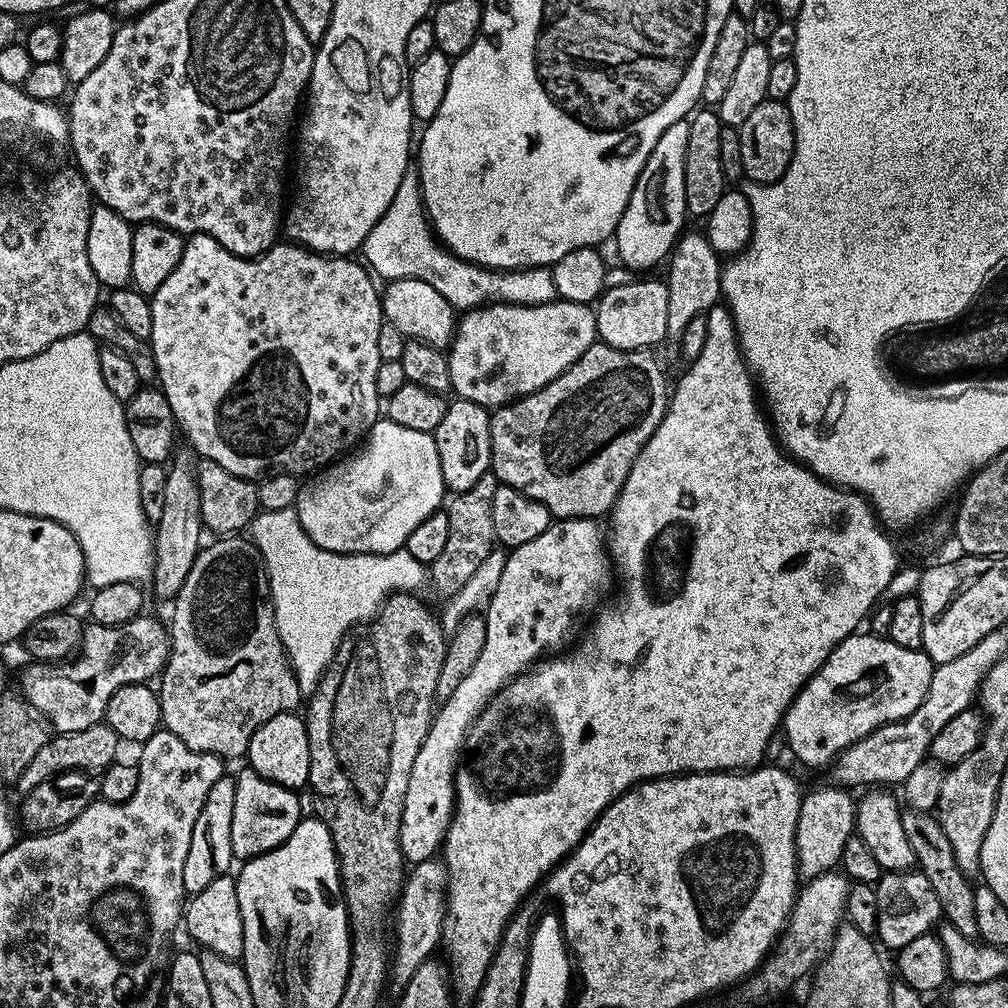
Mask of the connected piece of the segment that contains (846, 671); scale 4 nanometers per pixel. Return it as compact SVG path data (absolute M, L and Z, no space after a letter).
M853 634L846 637L826 658L819 670L804 683L792 705L784 713L782 736L788 739L792 752L804 764L812 768L831 765L840 753L851 744L858 743L874 730L896 720L905 720L922 706L930 690L934 665L928 653L918 648L903 648L893 640L880 636L860 636Z

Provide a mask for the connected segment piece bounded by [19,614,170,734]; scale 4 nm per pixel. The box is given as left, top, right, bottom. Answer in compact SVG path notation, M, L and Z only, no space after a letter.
M141 614L119 626L95 622L89 625L82 632L84 656L69 664L32 662L20 676L19 691L23 699L36 712L40 711L41 717L48 716L47 723L52 723L56 727L55 731L60 734L81 732L101 723L110 698L119 688L151 681L151 676L159 677L168 665L170 632L154 617Z

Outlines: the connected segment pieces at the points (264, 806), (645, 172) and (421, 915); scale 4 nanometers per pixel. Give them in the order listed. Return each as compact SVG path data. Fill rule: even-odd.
M244 770L241 776L235 777L235 782L234 818L230 830L232 854L233 857L245 861L251 860L253 856L261 856L264 852L274 850L279 844L286 842L286 838L290 838L290 834L294 834L294 830L300 825L302 813L300 813L300 800L296 797L299 795L293 789L282 786L273 780L262 778L257 772Z
M687 119L679 120L660 135L652 157L640 171L630 202L618 222L614 241L616 240L616 248L620 251L621 262L628 268L652 268L660 263L663 265L682 235L688 211L684 181L684 159L690 138L688 126Z
M436 858L415 865L407 873L404 891L399 899L404 904L404 910L396 916L394 957L390 966L390 984L396 990L403 990L410 978L414 978L414 970L427 962L433 955L436 944L438 948L441 943L446 927L448 881L447 867Z

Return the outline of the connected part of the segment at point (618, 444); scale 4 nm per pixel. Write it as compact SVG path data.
M603 342L592 344L563 374L554 378L547 386L540 388L537 392L531 392L528 396L521 396L520 399L512 401L511 404L505 404L503 408L497 408L491 413L491 471L495 473L499 483L517 488L522 494L545 504L552 511L553 517L574 520L577 518L600 518L603 512L611 513L615 509L616 500L620 497L622 486L626 482L638 454L644 449L646 442L654 434L654 430L660 425L665 412L670 407L670 384L667 382L664 373L654 366L651 351L623 352Z

